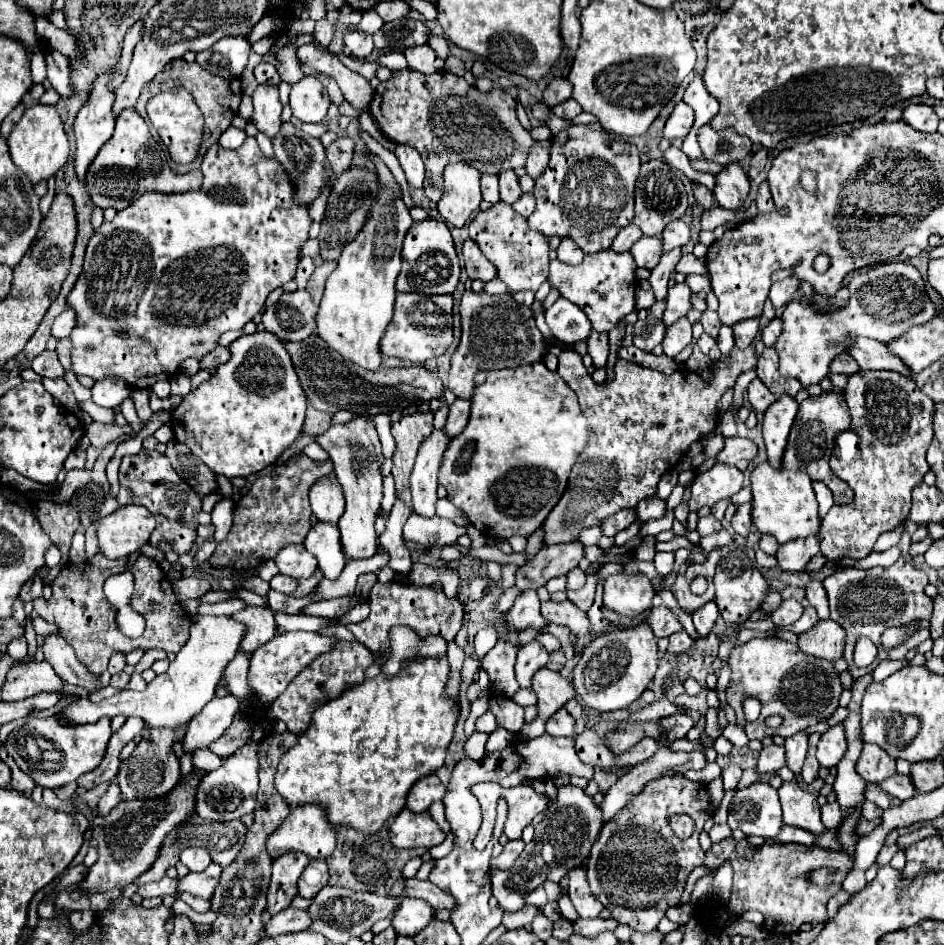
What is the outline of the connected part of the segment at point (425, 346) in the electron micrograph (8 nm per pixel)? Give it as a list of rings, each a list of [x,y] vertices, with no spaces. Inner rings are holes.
[[[398,293],[394,317],[380,339],[380,351],[388,357],[424,363],[426,359],[442,355],[452,343],[452,295],[422,295]]]

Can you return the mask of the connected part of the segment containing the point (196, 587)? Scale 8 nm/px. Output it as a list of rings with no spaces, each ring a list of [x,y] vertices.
[[[182,577],[174,583],[174,591],[178,601],[198,599],[210,591],[210,583],[204,577]]]

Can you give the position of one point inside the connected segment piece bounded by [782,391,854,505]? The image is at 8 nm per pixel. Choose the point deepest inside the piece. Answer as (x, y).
(811, 442)

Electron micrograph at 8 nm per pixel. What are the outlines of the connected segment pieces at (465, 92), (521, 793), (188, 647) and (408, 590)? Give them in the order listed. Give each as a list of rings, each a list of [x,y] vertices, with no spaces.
[[[396,69],[390,79],[374,89],[370,113],[384,133],[394,143],[414,147],[424,165],[426,197],[434,203],[444,193],[442,171],[450,163],[470,163],[482,173],[500,173],[506,169],[524,167],[528,147],[532,147],[530,133],[516,117],[516,99],[500,87],[490,93],[480,93],[468,85],[464,77],[450,71],[436,71],[422,75],[410,69]]]
[[[518,785],[511,788],[502,788],[502,797],[508,803],[508,819],[504,823],[504,833],[508,839],[520,839],[522,829],[532,823],[532,819],[546,811],[548,799],[544,795],[538,795],[528,785]]]
[[[194,617],[190,627],[188,643],[178,651],[176,659],[170,663],[168,671],[156,675],[154,681],[148,683],[144,691],[120,691],[114,697],[108,697],[100,703],[92,703],[84,689],[64,682],[64,692],[79,695],[78,703],[68,705],[60,713],[60,721],[70,723],[92,723],[100,717],[116,717],[116,715],[136,715],[148,727],[170,727],[178,729],[204,709],[204,705],[214,697],[216,687],[224,675],[226,665],[238,653],[240,641],[244,637],[244,625],[234,621],[232,617]]]
[[[376,581],[374,587],[370,589],[368,595],[368,605],[370,605],[370,615],[354,625],[346,625],[356,641],[366,645],[372,655],[374,663],[384,665],[388,655],[390,655],[390,629],[394,625],[406,625],[418,633],[420,639],[426,639],[428,635],[440,635],[448,643],[456,637],[460,627],[464,625],[464,607],[460,597],[448,599],[442,589],[434,589],[430,585],[412,585],[412,583],[380,583]]]

